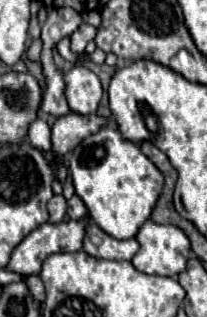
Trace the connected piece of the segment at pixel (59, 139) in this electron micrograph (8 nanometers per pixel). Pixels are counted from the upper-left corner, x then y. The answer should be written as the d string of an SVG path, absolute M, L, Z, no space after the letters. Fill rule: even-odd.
M70 112L66 116L56 118L54 126L52 126L52 152L46 152L46 158L52 162L52 156L64 156L68 150L72 150L74 146L78 146L78 142L82 142L82 138L98 132L100 128L108 126L110 120L100 116L100 114L76 114Z

